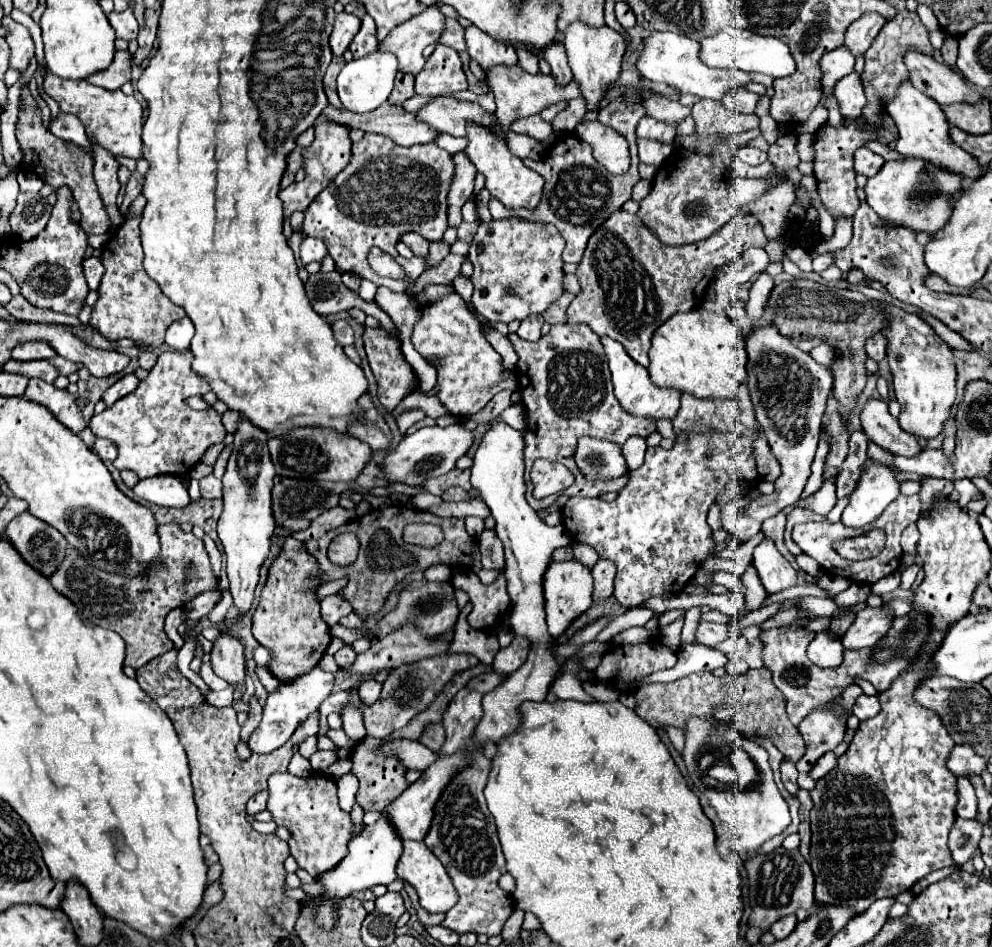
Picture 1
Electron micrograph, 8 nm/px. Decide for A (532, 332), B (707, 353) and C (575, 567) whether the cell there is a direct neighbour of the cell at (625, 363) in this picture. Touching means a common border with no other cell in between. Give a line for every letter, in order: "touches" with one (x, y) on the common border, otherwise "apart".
A: apart
B: touches (661, 385)
C: apart

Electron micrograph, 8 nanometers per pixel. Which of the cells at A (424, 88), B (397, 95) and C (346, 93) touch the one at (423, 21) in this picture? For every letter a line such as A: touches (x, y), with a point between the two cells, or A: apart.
A: touches (422, 68)
B: touches (407, 72)
C: touches (392, 53)

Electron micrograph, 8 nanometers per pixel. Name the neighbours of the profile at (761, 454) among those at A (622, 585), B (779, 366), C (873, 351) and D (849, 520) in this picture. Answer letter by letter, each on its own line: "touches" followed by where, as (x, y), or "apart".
A: touches (755, 457)
B: touches (773, 454)
C: apart
D: apart

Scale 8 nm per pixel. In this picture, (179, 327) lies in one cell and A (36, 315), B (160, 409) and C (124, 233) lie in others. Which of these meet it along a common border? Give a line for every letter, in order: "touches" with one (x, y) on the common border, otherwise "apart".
A: apart
B: touches (176, 350)
C: touches (167, 328)

